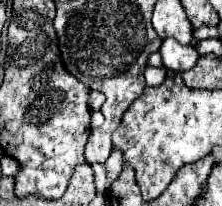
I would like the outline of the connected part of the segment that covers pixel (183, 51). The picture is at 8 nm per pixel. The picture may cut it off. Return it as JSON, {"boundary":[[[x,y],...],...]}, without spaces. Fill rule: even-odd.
{"boundary":[[[167,38],[161,44],[163,66],[171,72],[185,72],[197,62],[197,50],[193,46],[183,46],[175,38]]]}

